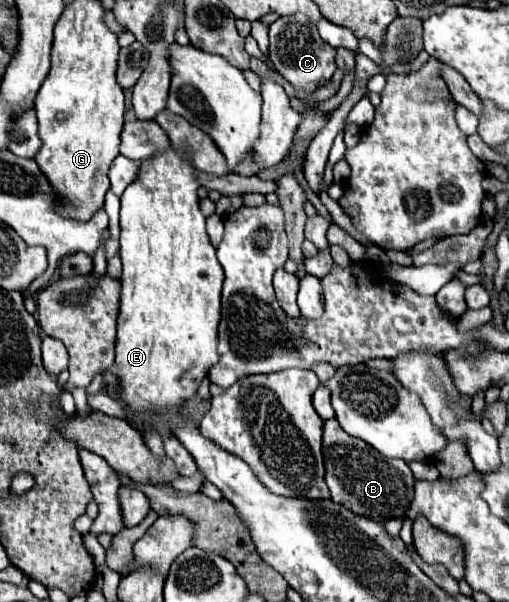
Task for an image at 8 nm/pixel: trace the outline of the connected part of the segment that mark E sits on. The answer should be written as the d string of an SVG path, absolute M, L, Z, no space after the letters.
M170 147L164 153L156 153L150 159L142 161L138 179L126 187L120 199L120 255L122 255L122 293L118 309L118 335L116 335L116 375L120 379L120 397L136 415L154 415L168 413L174 407L184 407L198 391L202 379L208 375L208 369L218 361L218 323L220 323L220 291L224 281L224 271L216 259L216 249L212 247L206 233L206 217L200 213L198 205L198 181L194 177L194 167L186 157Z

